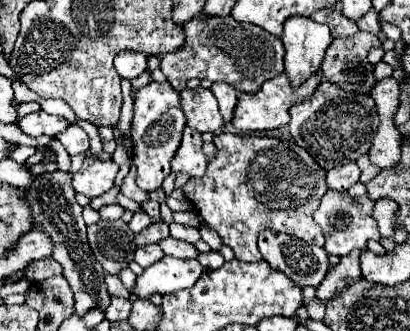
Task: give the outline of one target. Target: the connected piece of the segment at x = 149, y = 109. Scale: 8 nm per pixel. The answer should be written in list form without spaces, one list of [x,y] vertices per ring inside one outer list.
[[[151,83],[137,91],[135,115],[131,121],[133,137],[133,161],[137,165],[137,185],[151,193],[161,187],[163,179],[171,173],[171,159],[181,143],[181,133],[185,129],[185,115],[179,107],[179,93],[173,97],[173,87],[169,83]]]

